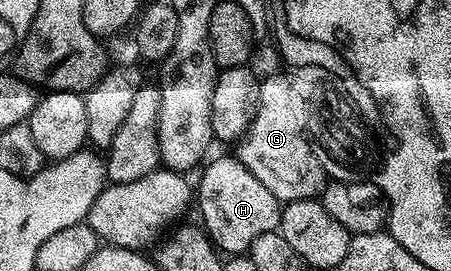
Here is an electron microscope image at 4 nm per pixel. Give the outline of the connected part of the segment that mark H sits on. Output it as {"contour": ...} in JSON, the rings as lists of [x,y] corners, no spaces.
{"contour":[[[222,156],[201,169],[198,186],[196,182],[196,206],[198,202],[204,231],[219,253],[246,254],[260,234],[279,231],[283,205],[274,197],[272,190],[252,174],[252,170],[245,168],[241,160],[230,156]]]}

